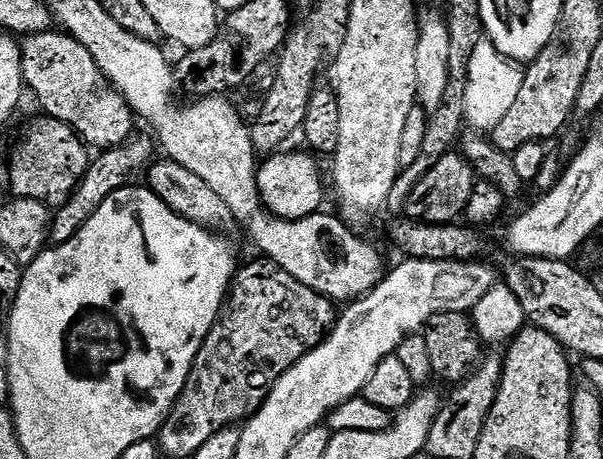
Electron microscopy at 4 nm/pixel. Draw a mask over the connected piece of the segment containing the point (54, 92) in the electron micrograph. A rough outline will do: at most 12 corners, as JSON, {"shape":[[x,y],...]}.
{"shape":[[61,29],[21,40],[22,77],[87,148],[118,147],[136,116]]}

